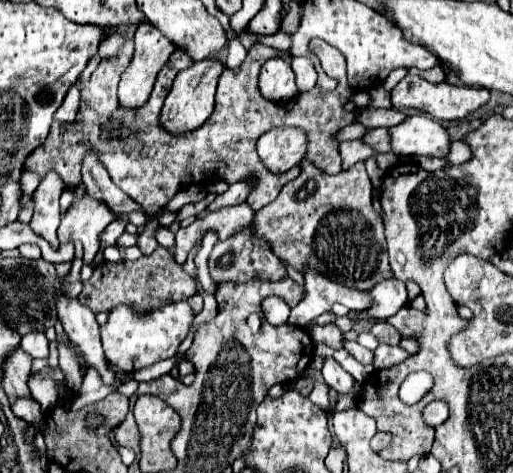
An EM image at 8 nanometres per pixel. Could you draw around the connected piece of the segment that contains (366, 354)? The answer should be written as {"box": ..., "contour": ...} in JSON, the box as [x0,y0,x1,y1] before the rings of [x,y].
{"box":[342,339,374,365],"contour":[[[342,339],[342,342],[344,348],[352,351],[354,359],[356,359],[358,363],[362,363],[362,365],[368,365],[368,363],[372,363],[372,357],[374,357],[374,353],[372,353],[370,349],[366,349],[366,347],[360,347],[356,341],[347,341]]]}

